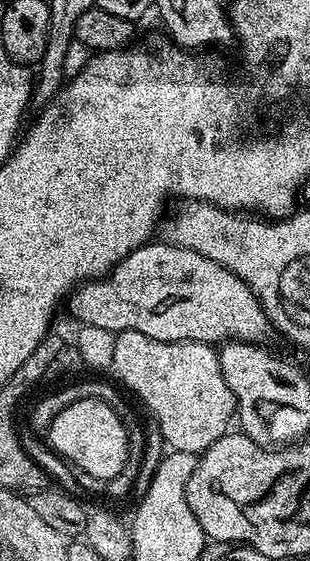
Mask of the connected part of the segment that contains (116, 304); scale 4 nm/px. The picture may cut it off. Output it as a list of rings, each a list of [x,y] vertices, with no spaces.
[[[168,242],[137,248],[100,280],[74,287],[67,308],[87,328],[111,333],[138,332],[159,342],[190,340],[220,346],[230,341],[255,344],[268,341],[271,325],[259,298],[231,270],[203,258],[195,250]]]

